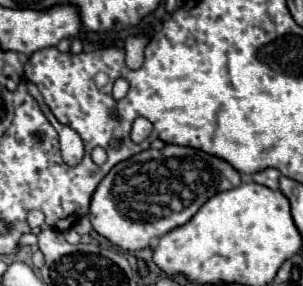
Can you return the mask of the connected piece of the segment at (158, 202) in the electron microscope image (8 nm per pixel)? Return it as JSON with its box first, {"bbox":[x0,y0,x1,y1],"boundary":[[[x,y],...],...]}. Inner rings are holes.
{"bbox":[91,145,241,251],"boundary":[[[165,145],[163,149],[147,149],[133,155],[127,161],[117,163],[99,187],[93,193],[91,201],[91,223],[93,229],[109,239],[113,245],[121,247],[123,251],[141,251],[149,247],[155,239],[163,237],[165,233],[185,225],[205,203],[219,191],[229,191],[241,185],[241,173],[229,165],[227,161],[203,153],[201,149],[181,147],[181,145]]]}

